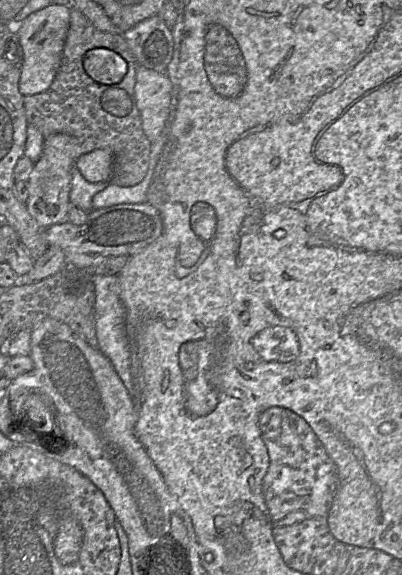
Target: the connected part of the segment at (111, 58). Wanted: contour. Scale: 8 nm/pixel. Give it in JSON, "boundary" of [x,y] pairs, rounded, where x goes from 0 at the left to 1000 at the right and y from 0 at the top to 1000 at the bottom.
{"boundary":[[[231,83],[211,92],[206,118],[234,141],[279,148],[296,144],[306,137],[318,111],[289,90],[261,83]]]}

